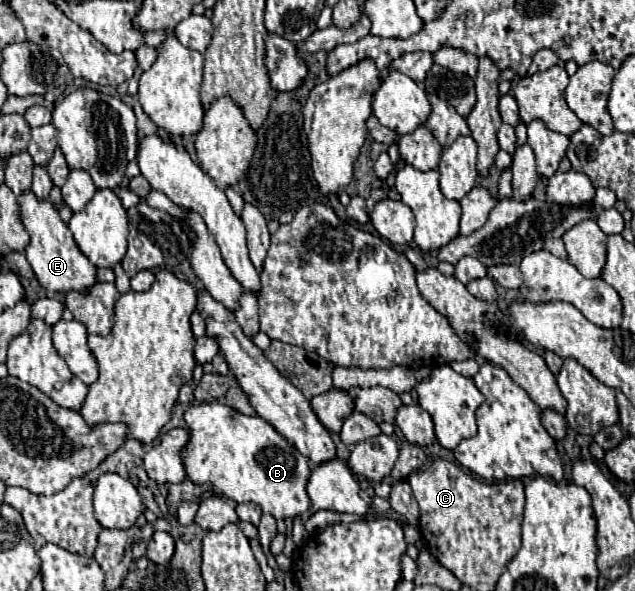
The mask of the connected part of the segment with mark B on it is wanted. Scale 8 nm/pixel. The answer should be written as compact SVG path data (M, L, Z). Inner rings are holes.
M213 401L191 405L185 411L189 441L181 449L187 479L207 485L213 493L223 493L235 503L255 503L275 519L297 517L311 507L305 491L311 463L275 427L259 415L243 415L237 409Z

